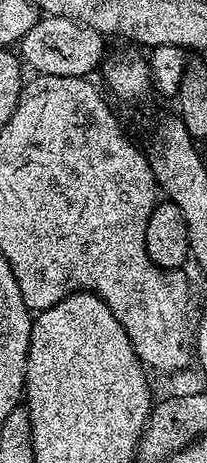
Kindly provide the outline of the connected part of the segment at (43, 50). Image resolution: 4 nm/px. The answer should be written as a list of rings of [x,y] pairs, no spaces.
[[[41,16],[26,31],[18,43],[18,53],[23,64],[28,65],[40,75],[66,75],[67,77],[88,77],[101,68],[106,56],[104,49],[105,34],[94,31],[85,25],[74,23],[61,17]]]

